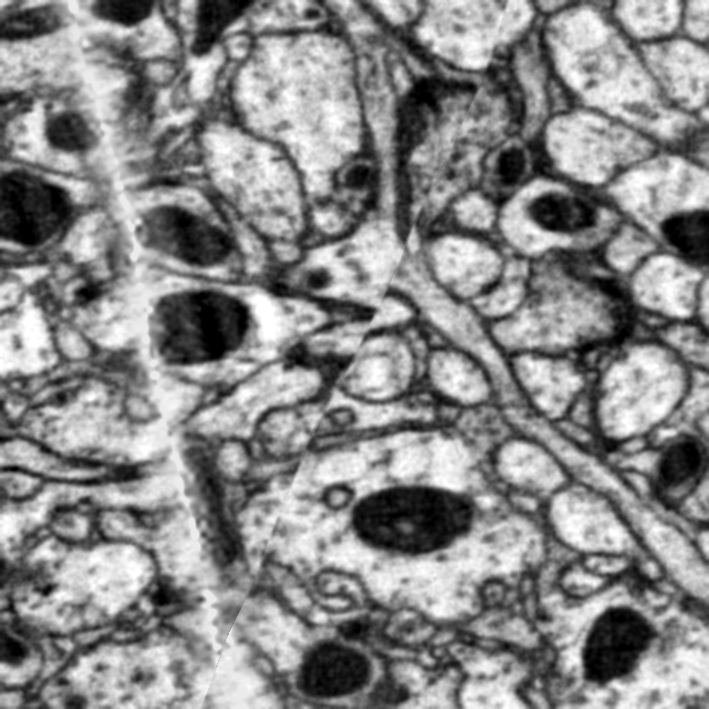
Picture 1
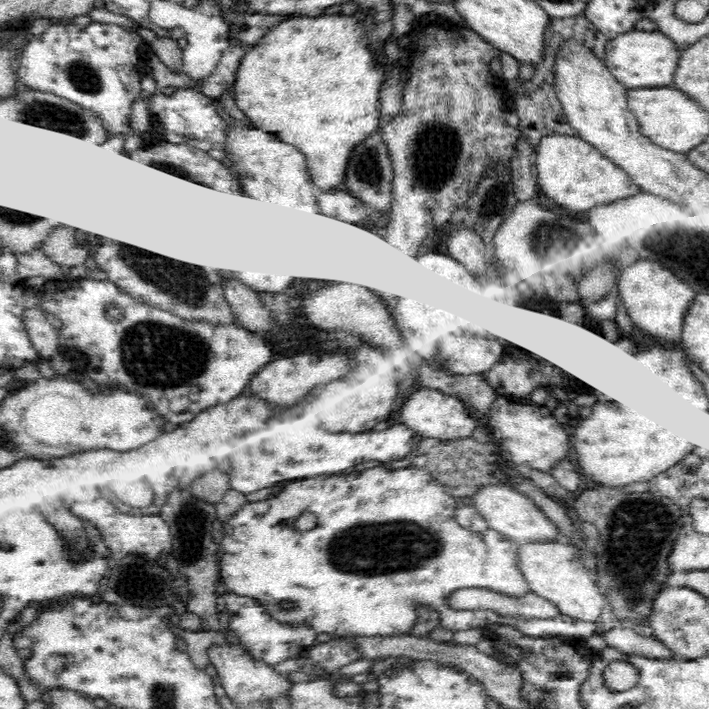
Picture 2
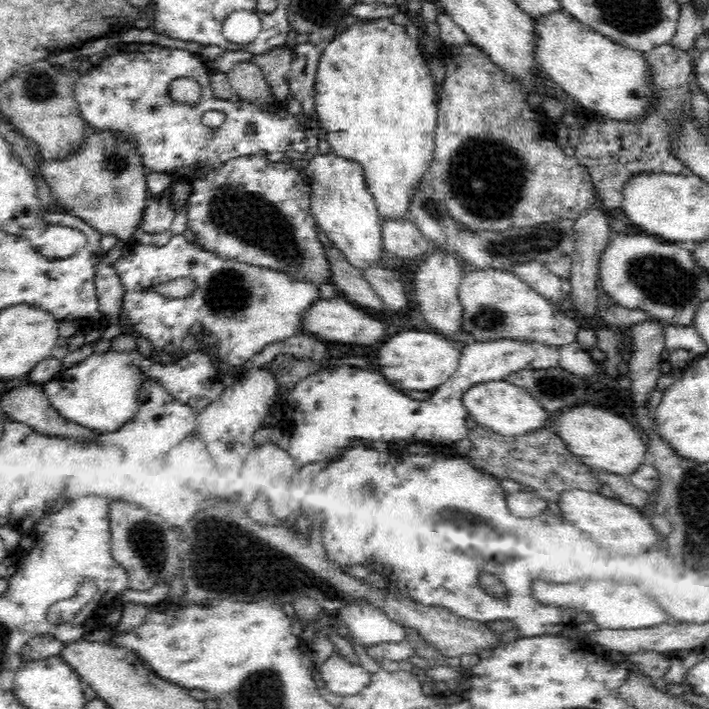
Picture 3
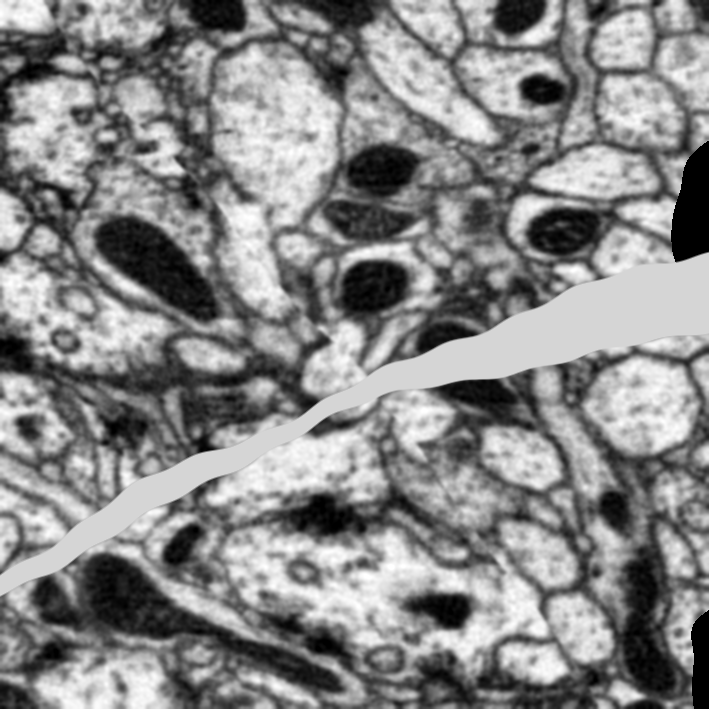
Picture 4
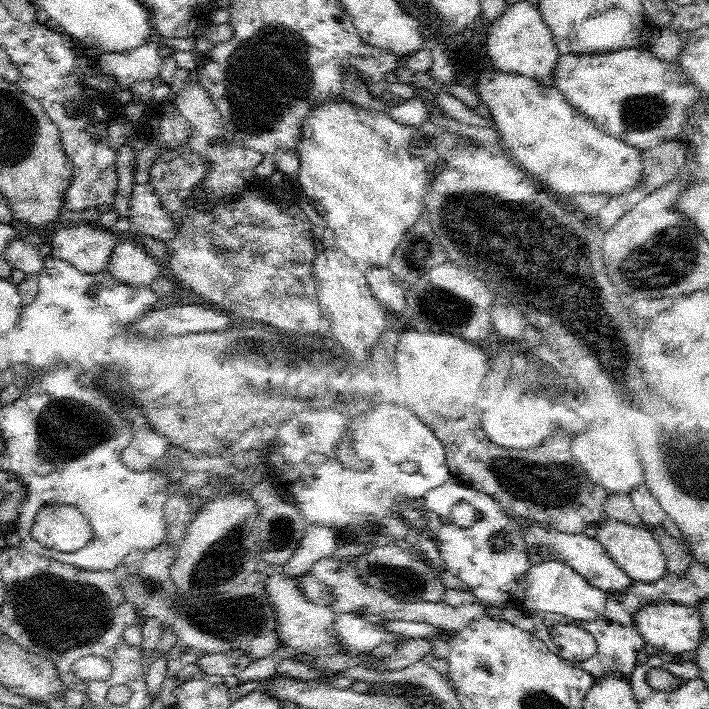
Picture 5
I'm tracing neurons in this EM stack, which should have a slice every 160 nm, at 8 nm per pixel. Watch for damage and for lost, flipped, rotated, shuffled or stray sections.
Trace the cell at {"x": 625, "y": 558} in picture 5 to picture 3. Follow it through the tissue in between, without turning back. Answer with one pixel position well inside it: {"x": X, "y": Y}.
{"x": 619, "y": 526}

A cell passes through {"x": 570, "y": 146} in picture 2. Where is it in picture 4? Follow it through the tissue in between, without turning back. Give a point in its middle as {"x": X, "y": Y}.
{"x": 590, "y": 171}

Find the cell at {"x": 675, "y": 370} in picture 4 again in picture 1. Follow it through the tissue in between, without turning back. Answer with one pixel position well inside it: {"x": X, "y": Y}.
{"x": 635, "y": 396}

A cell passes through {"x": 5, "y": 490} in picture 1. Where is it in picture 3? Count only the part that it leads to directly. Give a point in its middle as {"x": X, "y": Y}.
{"x": 27, "y": 406}

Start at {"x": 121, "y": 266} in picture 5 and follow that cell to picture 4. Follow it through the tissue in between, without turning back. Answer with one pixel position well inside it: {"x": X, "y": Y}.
{"x": 43, "y": 241}

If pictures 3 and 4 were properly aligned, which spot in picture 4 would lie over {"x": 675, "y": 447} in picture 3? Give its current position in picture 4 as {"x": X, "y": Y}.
{"x": 585, "y": 454}

